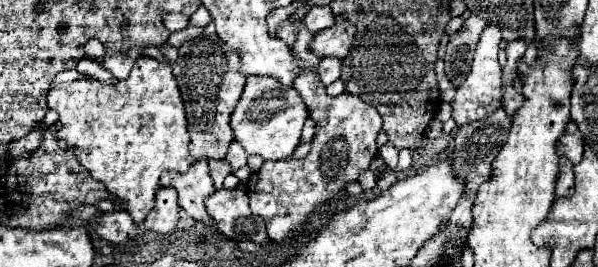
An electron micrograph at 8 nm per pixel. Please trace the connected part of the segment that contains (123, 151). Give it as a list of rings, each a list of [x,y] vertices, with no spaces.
[[[139,57],[131,69],[129,79],[117,85],[103,85],[97,79],[83,79],[65,85],[63,89],[51,87],[47,93],[47,105],[57,111],[61,125],[57,139],[65,141],[67,149],[75,149],[79,163],[91,173],[95,181],[101,181],[109,195],[119,203],[123,211],[129,211],[133,223],[143,223],[145,215],[153,209],[155,191],[159,189],[159,177],[163,171],[185,173],[191,165],[187,119],[181,107],[181,93],[171,73],[169,63],[159,63],[151,57]]]

